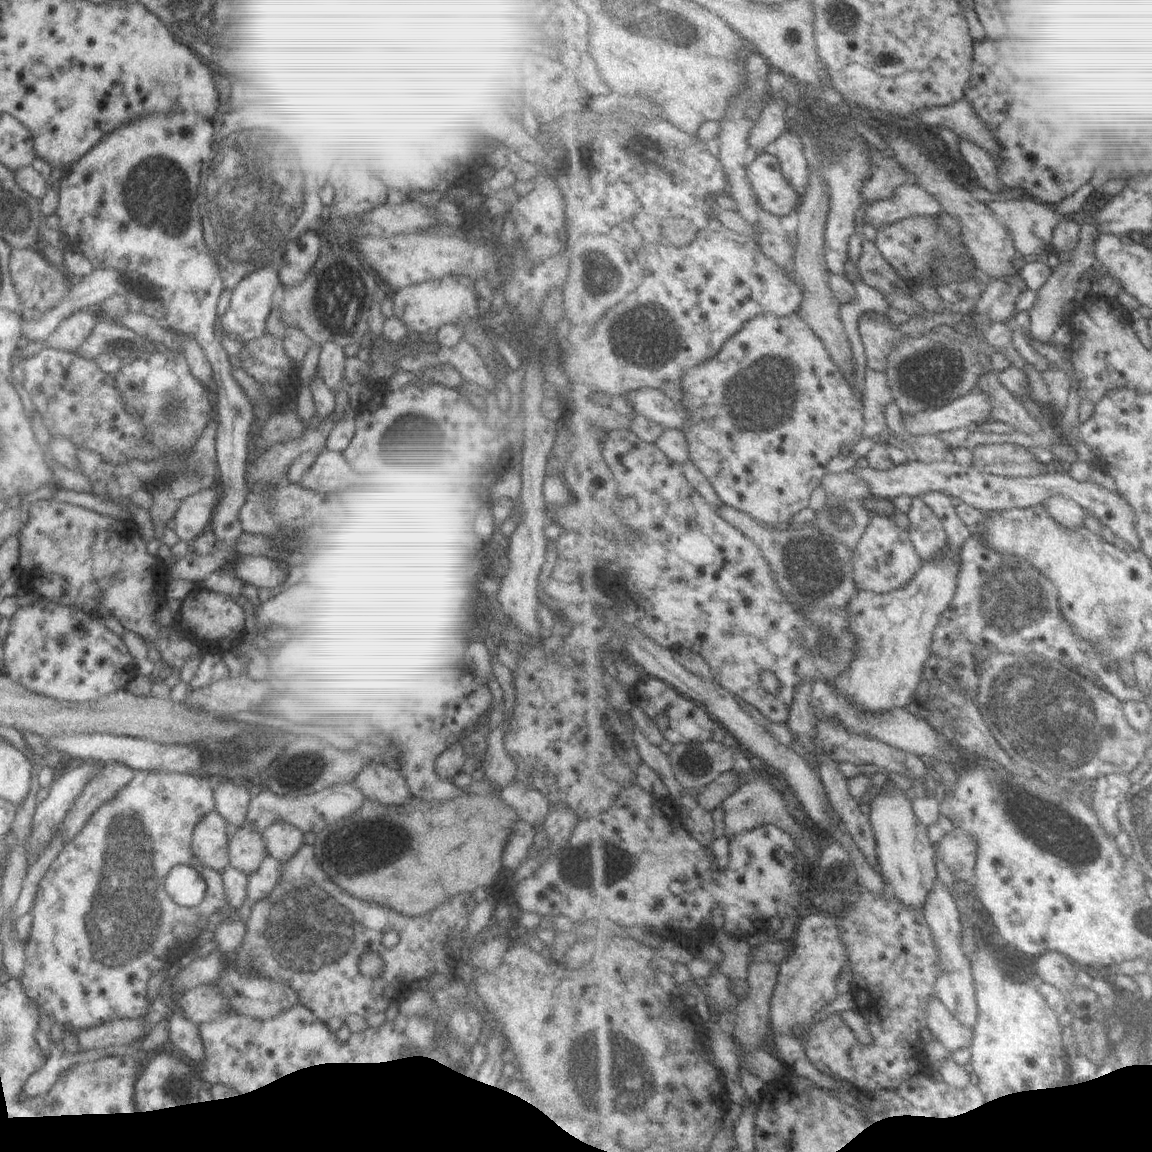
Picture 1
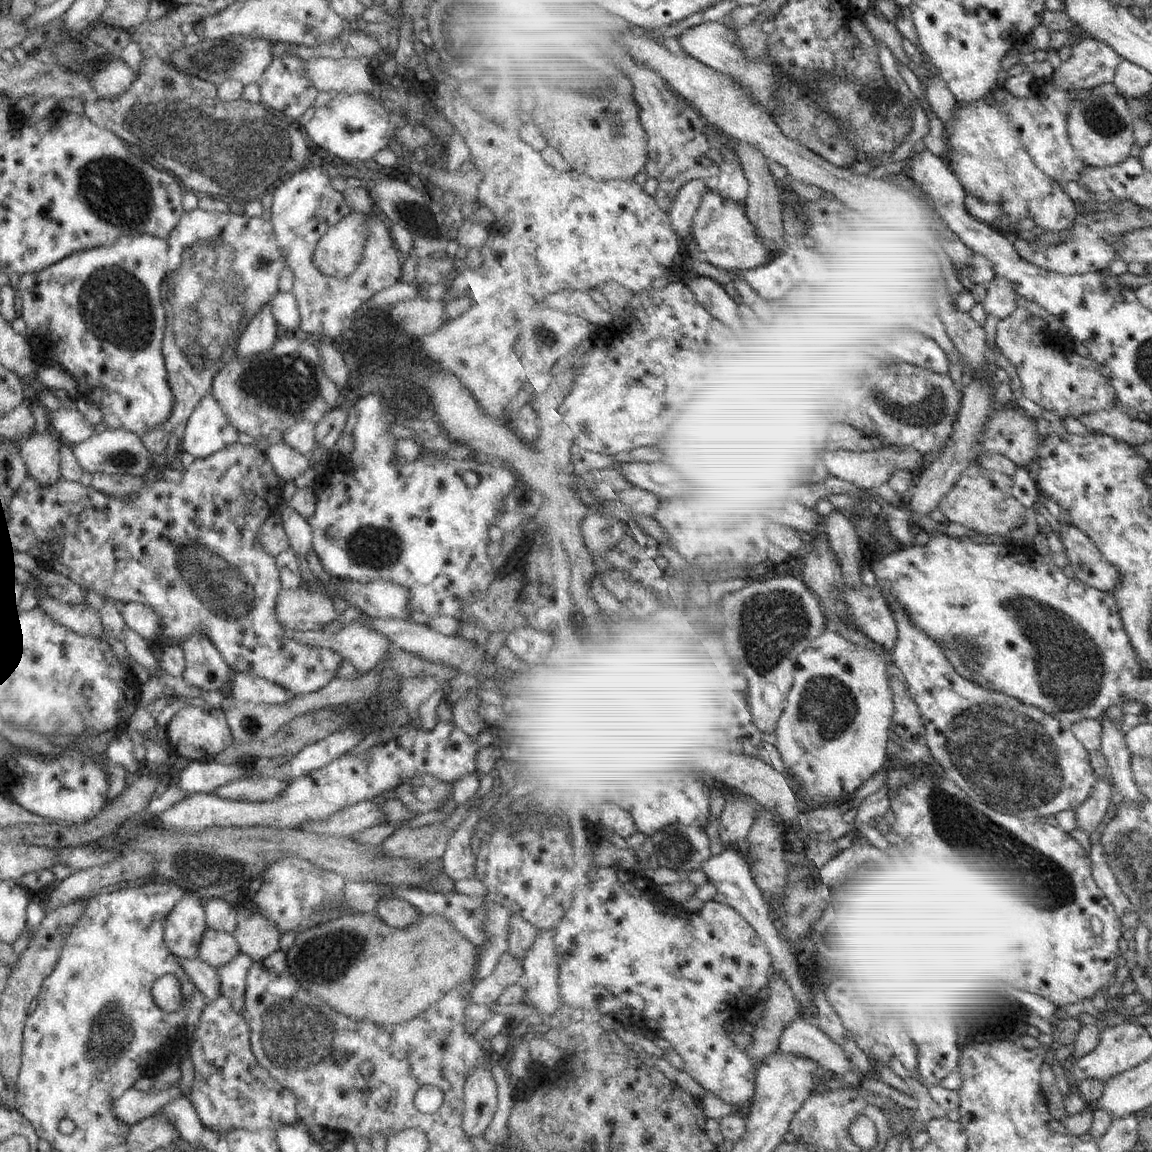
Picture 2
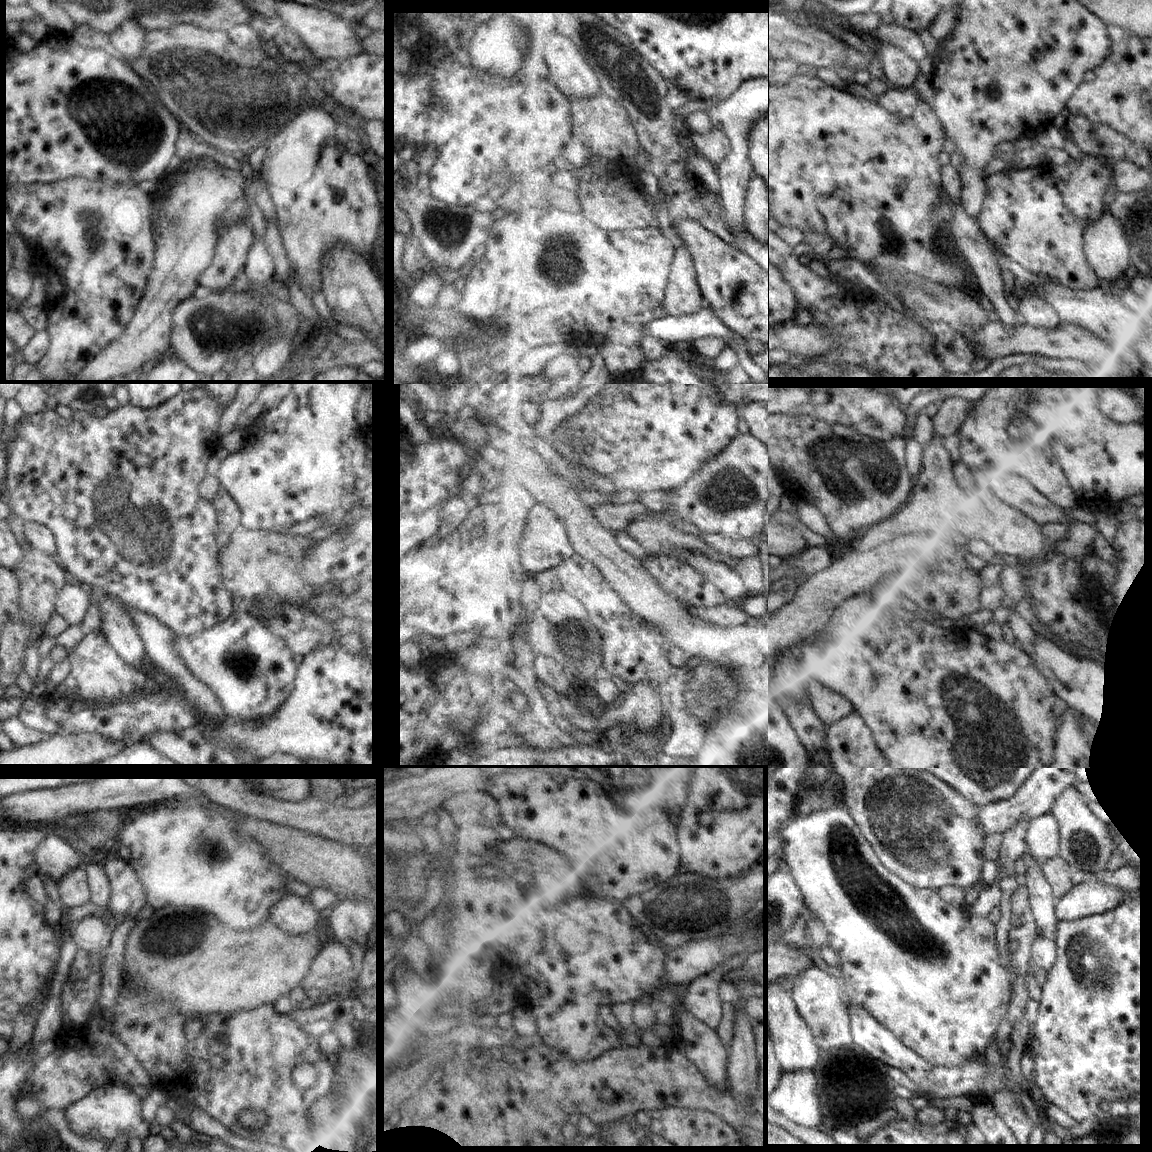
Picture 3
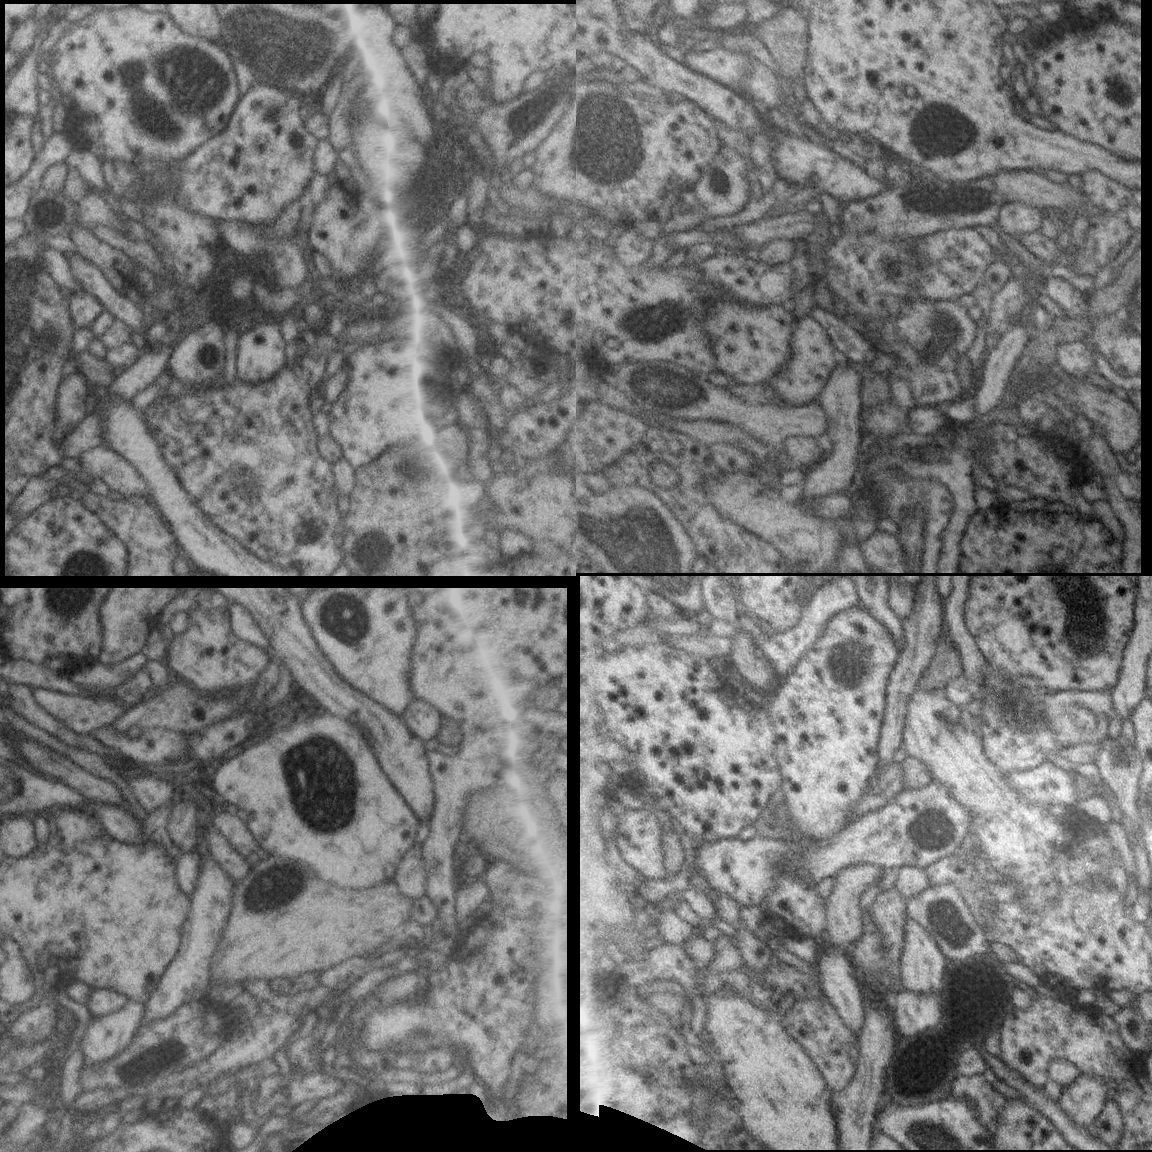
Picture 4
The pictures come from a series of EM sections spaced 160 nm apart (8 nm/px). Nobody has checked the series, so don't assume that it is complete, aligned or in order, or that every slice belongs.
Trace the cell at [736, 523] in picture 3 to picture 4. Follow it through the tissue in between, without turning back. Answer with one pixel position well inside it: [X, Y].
[814, 357]

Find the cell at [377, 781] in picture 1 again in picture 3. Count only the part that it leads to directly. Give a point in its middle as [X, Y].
[294, 914]

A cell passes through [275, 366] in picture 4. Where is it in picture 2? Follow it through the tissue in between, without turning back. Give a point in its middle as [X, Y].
[207, 429]

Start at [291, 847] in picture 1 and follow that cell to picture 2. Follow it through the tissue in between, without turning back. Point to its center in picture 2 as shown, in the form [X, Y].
[258, 937]

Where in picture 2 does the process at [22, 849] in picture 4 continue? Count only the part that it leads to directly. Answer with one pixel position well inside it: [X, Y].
[0, 906]

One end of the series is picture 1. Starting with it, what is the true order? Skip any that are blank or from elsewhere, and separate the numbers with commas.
1, 2, 3, 4

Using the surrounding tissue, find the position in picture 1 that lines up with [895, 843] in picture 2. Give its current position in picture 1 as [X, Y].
[925, 797]

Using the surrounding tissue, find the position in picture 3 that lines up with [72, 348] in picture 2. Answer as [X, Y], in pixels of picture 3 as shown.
[48, 268]

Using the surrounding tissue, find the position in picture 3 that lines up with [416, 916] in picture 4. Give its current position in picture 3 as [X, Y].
[288, 982]

